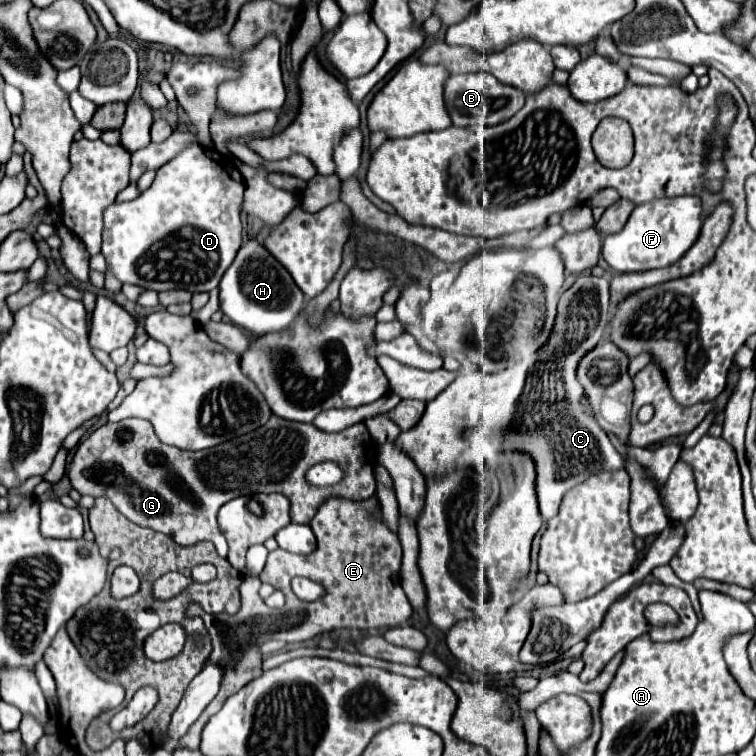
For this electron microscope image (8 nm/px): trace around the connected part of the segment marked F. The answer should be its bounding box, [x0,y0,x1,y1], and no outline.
[603,195,701,272]

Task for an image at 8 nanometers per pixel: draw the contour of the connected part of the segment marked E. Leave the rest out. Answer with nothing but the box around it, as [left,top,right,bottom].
[181,500,413,748]

